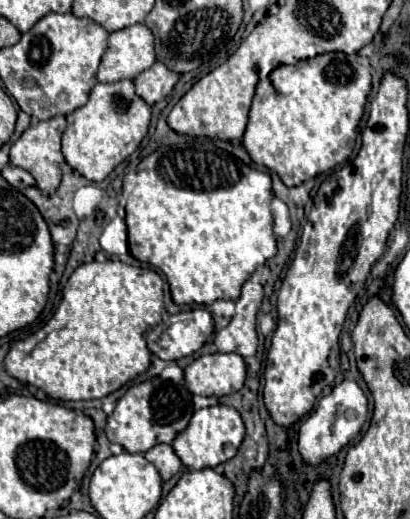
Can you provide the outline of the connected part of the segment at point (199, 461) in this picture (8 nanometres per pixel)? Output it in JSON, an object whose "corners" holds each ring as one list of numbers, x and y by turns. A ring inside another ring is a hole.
{"corners":[[215,404,209,408,197,410,193,414,189,426,173,440,173,450,187,468,193,468,193,470,215,468,217,464,223,464,237,454,237,448,241,446,243,436,245,436,245,424,239,412,231,406]]}

